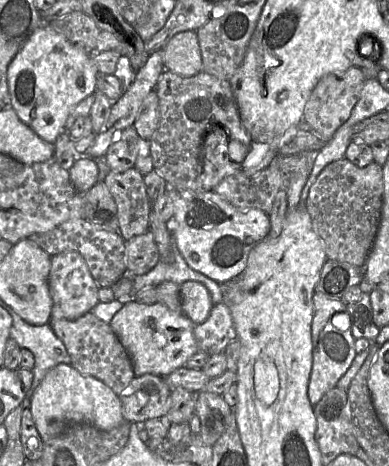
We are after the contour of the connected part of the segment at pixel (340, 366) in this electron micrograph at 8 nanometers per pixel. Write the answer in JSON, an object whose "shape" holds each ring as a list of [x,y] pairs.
{"shape":[[[314,293],[311,329],[313,361],[308,384],[308,398],[313,407],[327,391],[337,386],[338,381],[349,369],[357,354],[354,347],[355,338],[351,329],[341,331],[331,323],[334,314],[346,311],[347,307],[342,300],[332,299],[321,293]]]}

